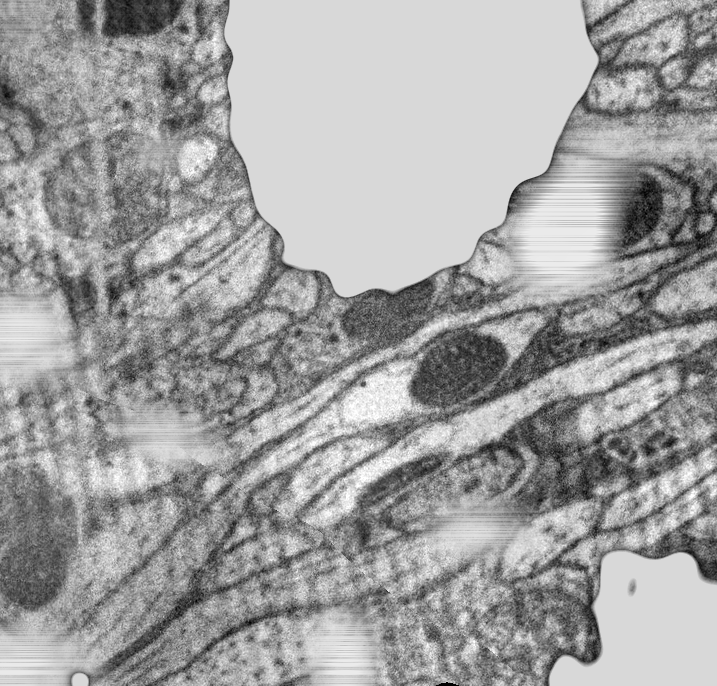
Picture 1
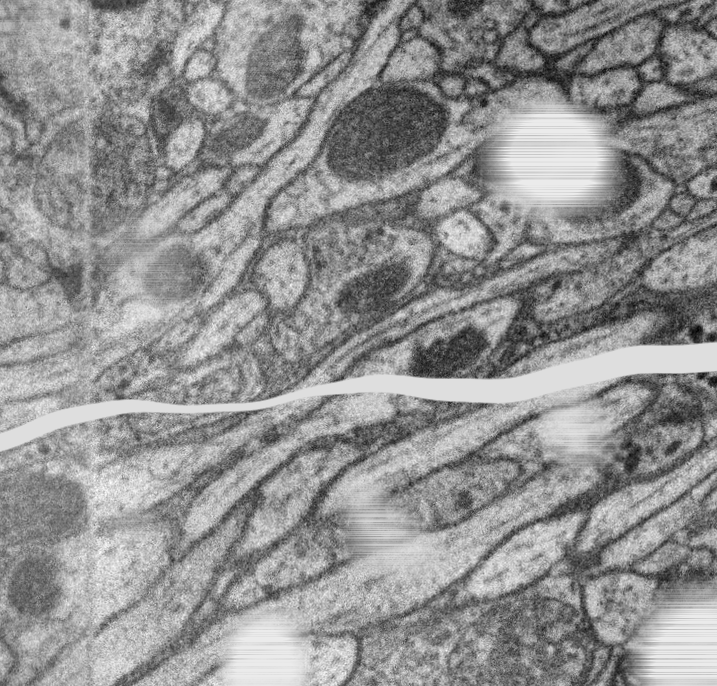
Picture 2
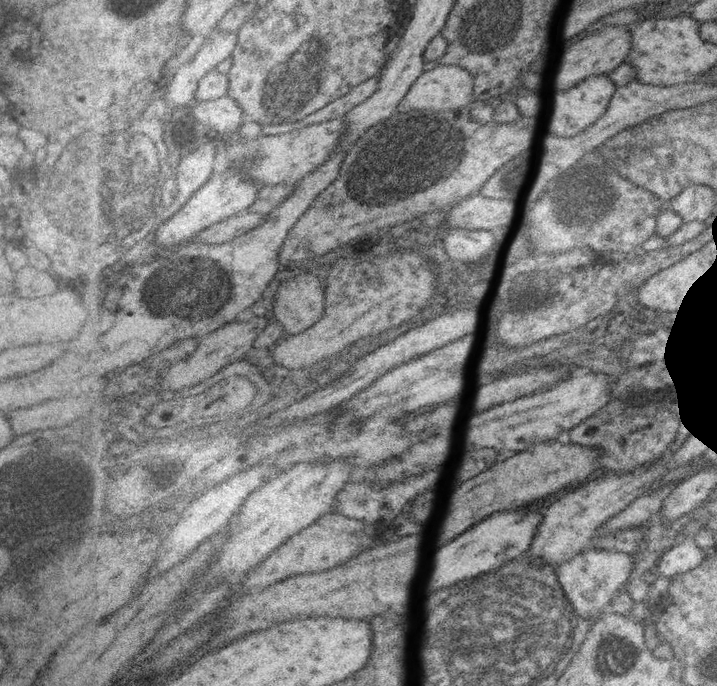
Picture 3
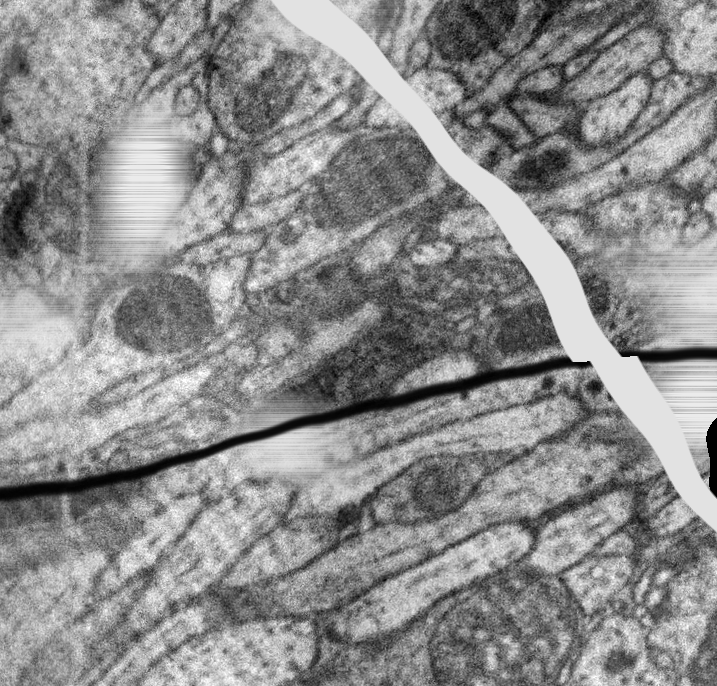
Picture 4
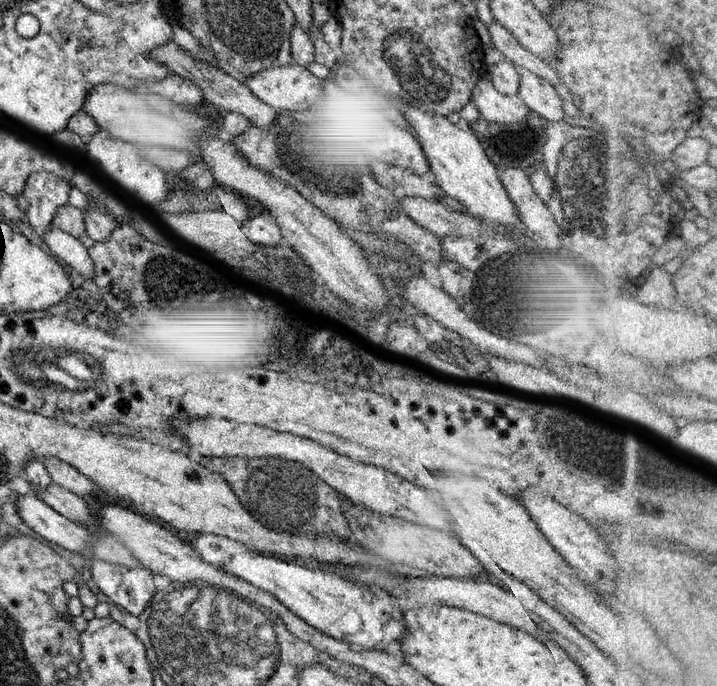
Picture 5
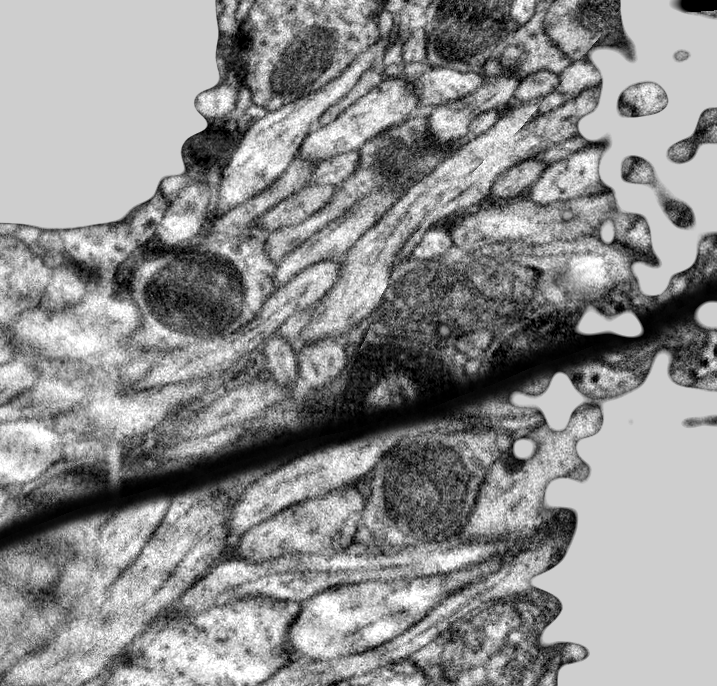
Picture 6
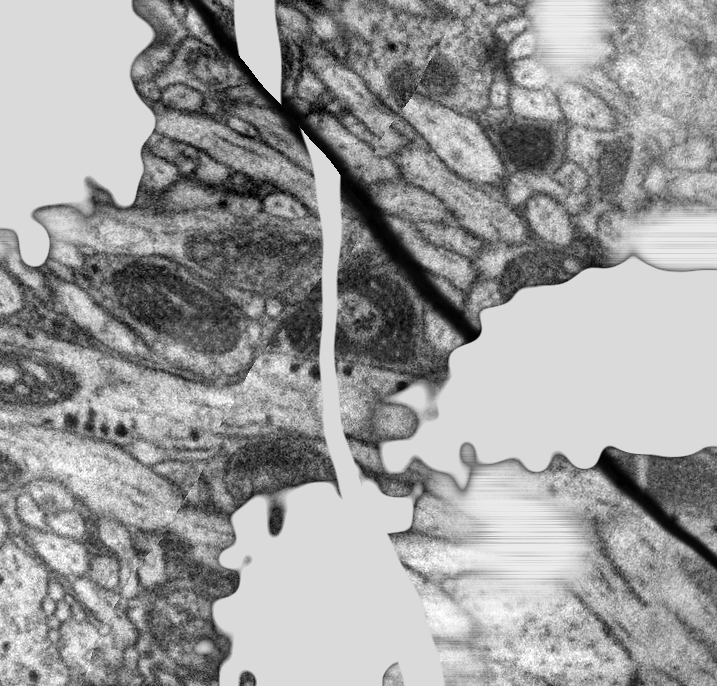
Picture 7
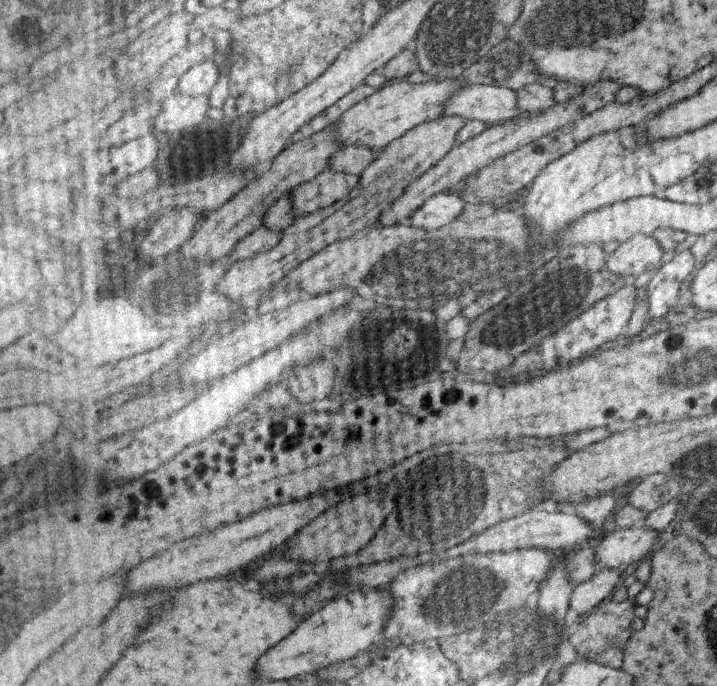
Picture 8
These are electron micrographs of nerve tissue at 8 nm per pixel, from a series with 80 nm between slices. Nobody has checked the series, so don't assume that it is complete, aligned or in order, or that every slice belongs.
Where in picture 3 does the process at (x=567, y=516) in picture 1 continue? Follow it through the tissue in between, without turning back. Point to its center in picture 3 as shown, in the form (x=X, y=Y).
(x=489, y=545)

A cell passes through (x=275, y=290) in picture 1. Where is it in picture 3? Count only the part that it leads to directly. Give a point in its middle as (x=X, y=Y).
(x=299, y=304)

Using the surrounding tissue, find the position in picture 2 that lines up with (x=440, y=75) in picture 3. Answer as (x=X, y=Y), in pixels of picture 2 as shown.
(x=414, y=49)

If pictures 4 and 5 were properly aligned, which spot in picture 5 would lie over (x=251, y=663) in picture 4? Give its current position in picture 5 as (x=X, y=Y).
(x=456, y=657)

